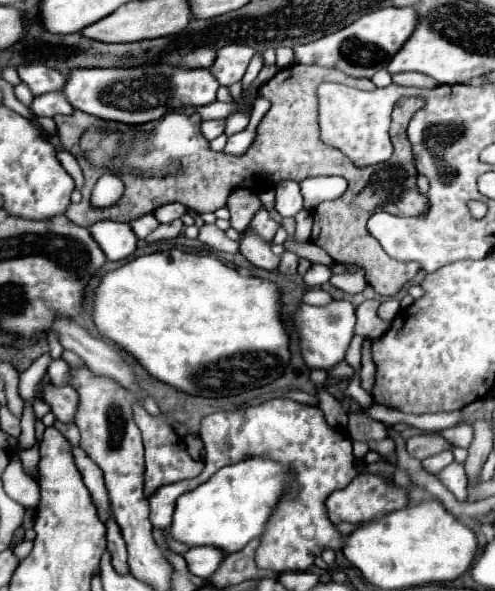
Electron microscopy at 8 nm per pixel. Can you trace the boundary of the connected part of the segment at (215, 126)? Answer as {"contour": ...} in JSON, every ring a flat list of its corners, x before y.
{"contour":[[225,119,203,121,201,123,201,133,208,141,211,141,224,133,225,125]]}

